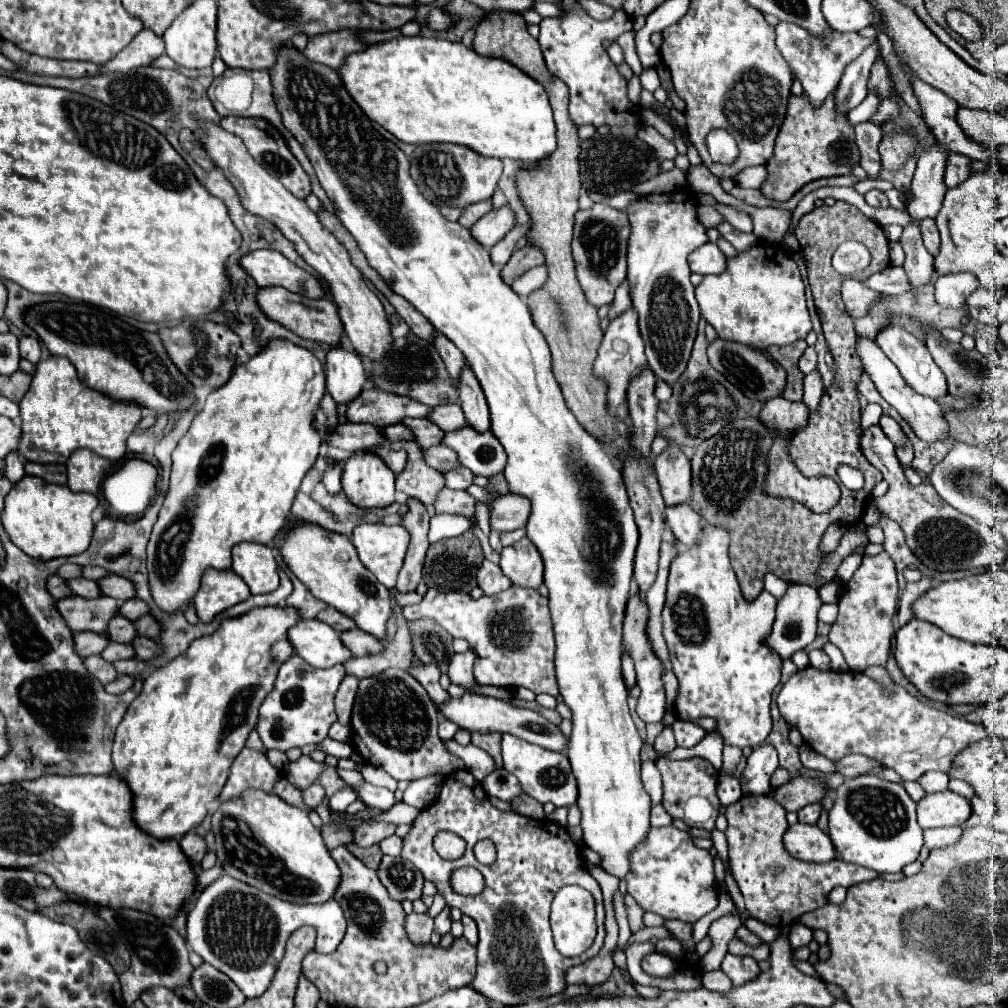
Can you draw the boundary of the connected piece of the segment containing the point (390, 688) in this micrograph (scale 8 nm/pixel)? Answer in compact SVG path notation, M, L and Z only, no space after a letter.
M389 668L359 682L351 718L351 742L365 762L383 768L395 780L417 780L429 774L449 775L465 768L437 736L437 708L427 690L407 672Z

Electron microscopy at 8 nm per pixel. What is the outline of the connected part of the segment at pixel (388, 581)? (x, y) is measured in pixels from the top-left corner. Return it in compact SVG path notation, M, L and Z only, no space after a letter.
M359 524L353 530L351 542L355 544L361 562L373 572L373 576L389 590L395 588L397 574L407 554L407 530L399 524Z

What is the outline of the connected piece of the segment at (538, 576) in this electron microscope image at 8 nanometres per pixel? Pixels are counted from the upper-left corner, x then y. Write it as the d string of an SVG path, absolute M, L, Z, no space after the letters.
M529 538L503 548L501 570L515 586L537 590L543 584L543 560Z

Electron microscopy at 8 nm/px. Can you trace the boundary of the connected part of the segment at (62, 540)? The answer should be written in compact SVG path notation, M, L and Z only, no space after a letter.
M23 476L7 494L1 516L5 532L17 548L31 558L51 560L59 556L75 556L89 548L91 532L95 530L91 512L97 504L97 498L89 492L71 492L67 486L47 484L37 476Z

